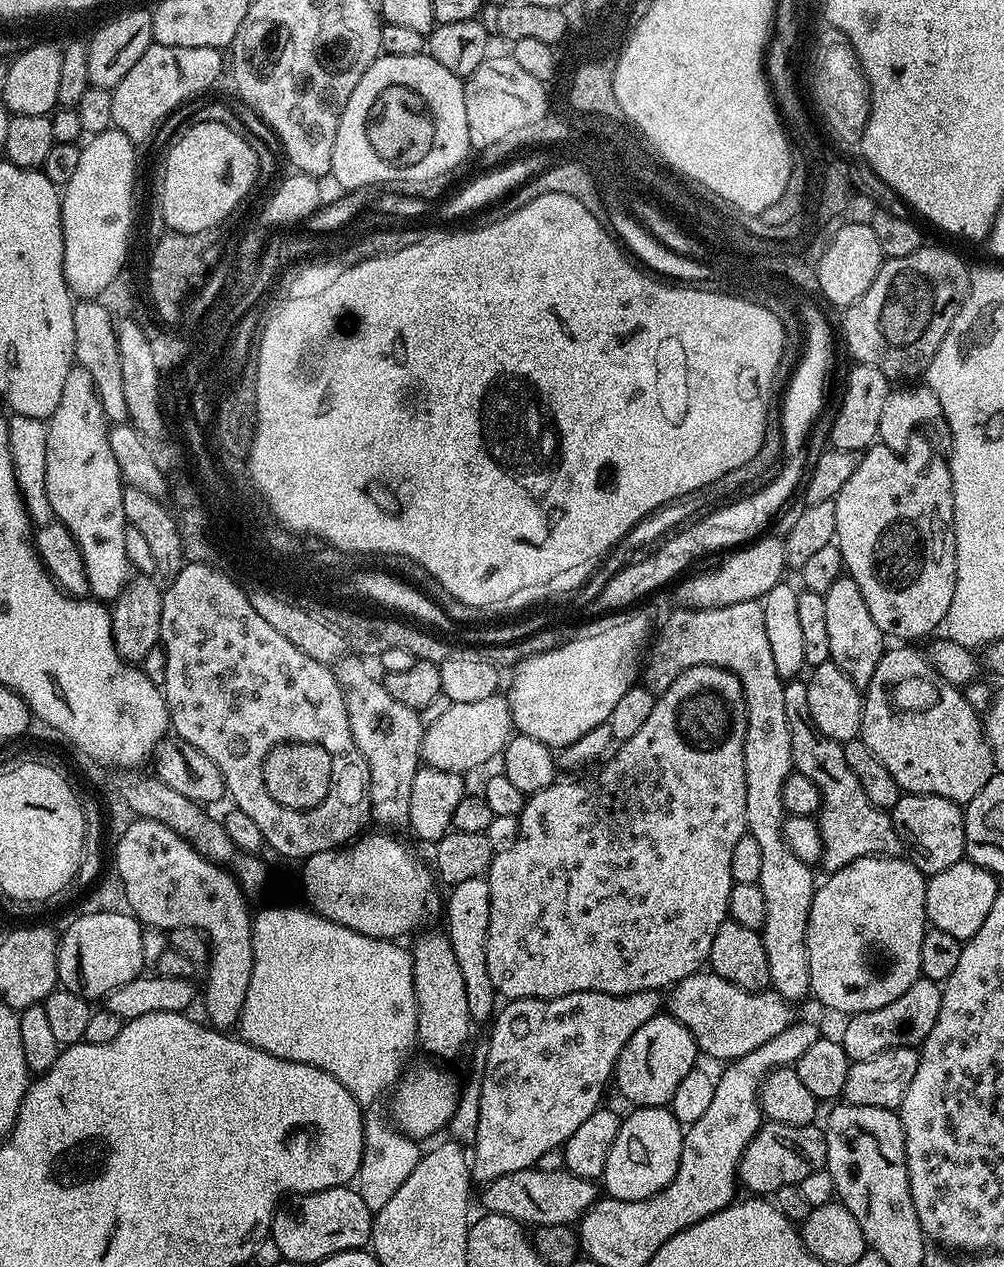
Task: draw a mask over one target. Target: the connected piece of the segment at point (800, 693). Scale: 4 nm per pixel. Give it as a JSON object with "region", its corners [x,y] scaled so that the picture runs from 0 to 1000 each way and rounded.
{"region":[[[789,535],[782,539],[783,573],[787,573],[790,607],[803,611],[818,627],[815,650],[819,658],[819,685],[822,685],[822,689],[828,690],[847,684],[847,680],[855,677],[896,676],[898,667],[888,651],[887,643],[863,630],[863,624],[859,624],[855,614],[851,614],[851,608],[843,605],[841,587],[823,582],[823,579],[814,576],[807,564],[807,554],[803,552],[804,544],[804,539],[797,535]]]}

